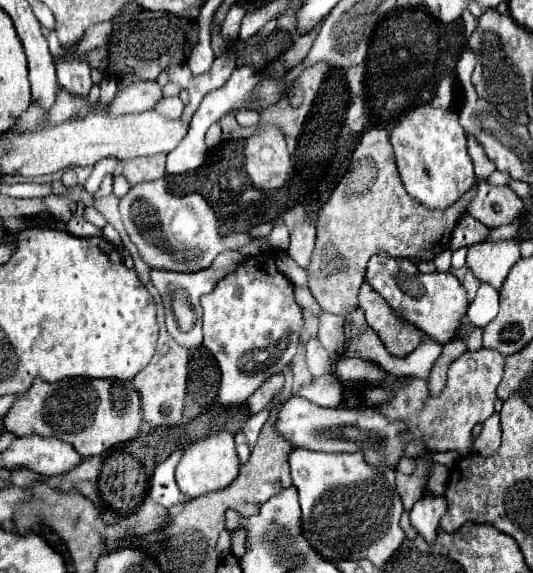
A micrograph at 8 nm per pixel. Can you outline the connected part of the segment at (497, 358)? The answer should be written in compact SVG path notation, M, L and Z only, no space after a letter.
M478 350L478 352L464 352L452 366L448 368L448 384L442 392L442 396L434 398L428 394L428 382L420 378L410 378L410 382L400 382L400 386L380 386L382 390L392 394L392 400L384 406L380 406L382 414L388 418L402 418L408 424L408 442L414 442L416 438L422 438L430 450L436 452L448 452L454 450L458 454L470 454L472 452L472 428L480 422L486 422L494 414L494 400L496 400L496 388L502 382L504 376L504 356L496 350Z

